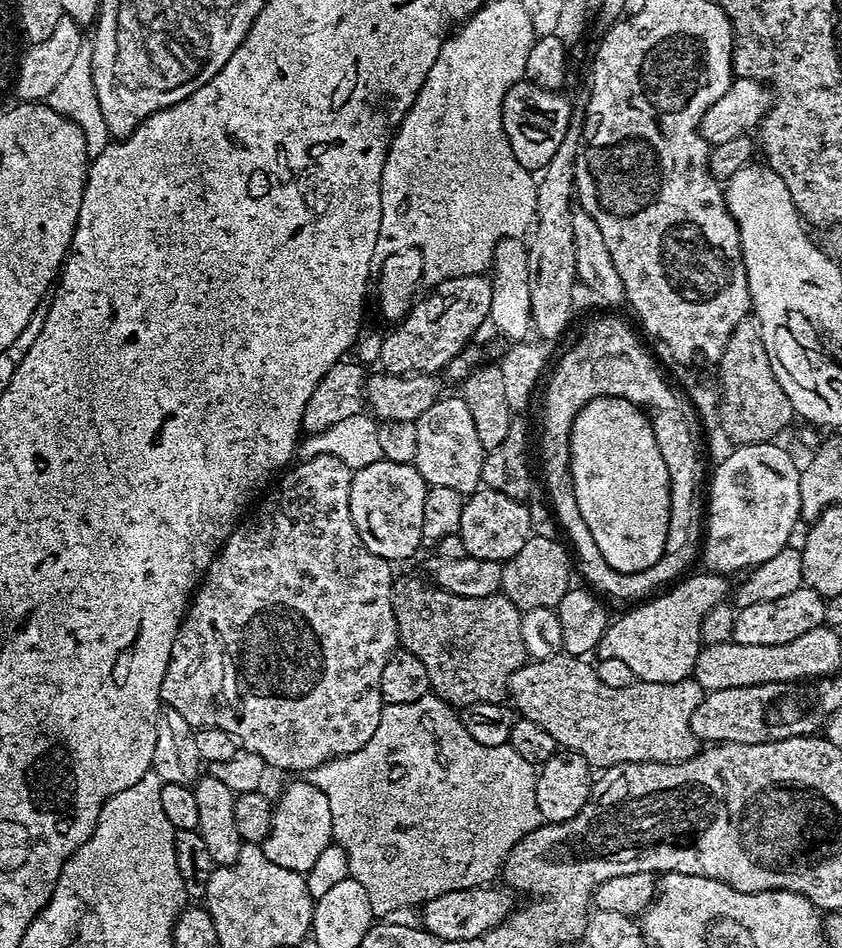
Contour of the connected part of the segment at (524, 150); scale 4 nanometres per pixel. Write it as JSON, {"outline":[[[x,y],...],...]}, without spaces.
{"outline":[[[515,84],[504,99],[504,129],[508,141],[514,150],[514,158],[518,158],[520,165],[529,170],[543,170],[548,167],[554,154],[558,154],[558,146],[562,146],[562,138],[566,138],[573,118],[572,104],[564,94],[547,92],[535,84]]]}

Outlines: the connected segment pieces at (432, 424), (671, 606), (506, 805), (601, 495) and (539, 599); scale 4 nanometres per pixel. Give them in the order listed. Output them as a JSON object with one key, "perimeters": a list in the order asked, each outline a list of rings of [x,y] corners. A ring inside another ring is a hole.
{"perimeters":[[[[445,395],[422,418],[415,420],[418,430],[416,469],[432,488],[449,488],[471,494],[481,487],[486,444],[479,440],[478,426],[465,397]]],[[[700,570],[697,576],[691,576],[672,584],[655,598],[629,607],[632,609],[625,616],[617,620],[615,617],[609,623],[595,655],[628,664],[629,670],[636,672],[635,679],[640,682],[685,683],[697,668],[704,638],[704,620],[710,610],[725,603],[730,596],[727,575]]],[[[433,694],[422,698],[418,702],[406,702],[405,704],[388,704],[386,708],[386,732],[388,737],[377,739],[362,750],[342,756],[338,760],[331,760],[323,768],[315,768],[306,773],[308,783],[316,788],[323,788],[324,792],[334,801],[338,809],[338,816],[344,819],[344,826],[348,829],[348,836],[352,839],[350,847],[350,868],[356,879],[368,888],[372,894],[375,907],[382,913],[396,912],[399,908],[412,908],[423,906],[429,900],[438,898],[442,894],[450,894],[454,890],[463,888],[479,888],[493,883],[495,876],[501,875],[506,861],[511,857],[513,849],[524,836],[541,827],[540,812],[542,816],[542,804],[538,799],[538,768],[533,761],[528,760],[515,748],[508,744],[500,746],[484,746],[466,725],[460,721],[460,716],[455,707],[446,700]]],[[[600,396],[596,400],[590,401],[587,406],[577,414],[575,422],[572,424],[572,476],[573,492],[577,498],[578,510],[581,511],[582,518],[590,528],[598,548],[602,550],[602,556],[614,570],[623,572],[642,572],[648,567],[654,566],[663,558],[668,548],[668,527],[670,526],[670,510],[672,509],[672,479],[668,473],[668,466],[662,456],[662,450],[656,441],[656,430],[651,419],[646,417],[645,409],[631,400],[623,400],[621,396]]],[[[533,535],[519,554],[504,564],[502,592],[503,595],[508,596],[522,610],[556,608],[560,600],[573,587],[575,581],[573,578],[576,578],[576,562],[571,549],[557,537],[550,539]]]]}

